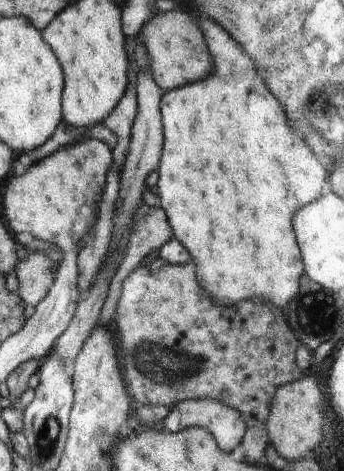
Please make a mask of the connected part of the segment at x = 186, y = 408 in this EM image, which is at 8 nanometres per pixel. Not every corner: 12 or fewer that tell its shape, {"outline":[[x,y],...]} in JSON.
{"outline":[[211,398],[177,402],[168,432],[205,428],[224,452],[247,429],[235,408]]}

